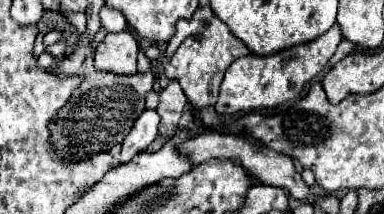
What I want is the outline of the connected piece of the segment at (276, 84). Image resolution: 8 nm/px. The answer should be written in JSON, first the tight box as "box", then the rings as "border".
{"box":[215,25,343,117],"border":[[[335,25],[325,35],[315,39],[313,43],[291,47],[291,49],[279,51],[269,57],[247,55],[247,57],[233,61],[229,65],[229,69],[225,71],[225,77],[221,83],[221,93],[215,103],[215,111],[223,117],[235,115],[239,111],[251,113],[251,111],[259,111],[259,109],[271,109],[271,107],[277,107],[285,101],[299,97],[303,87],[323,71],[323,67],[327,65],[329,57],[335,53],[341,39],[343,39],[341,29],[339,29],[339,25]]]}

